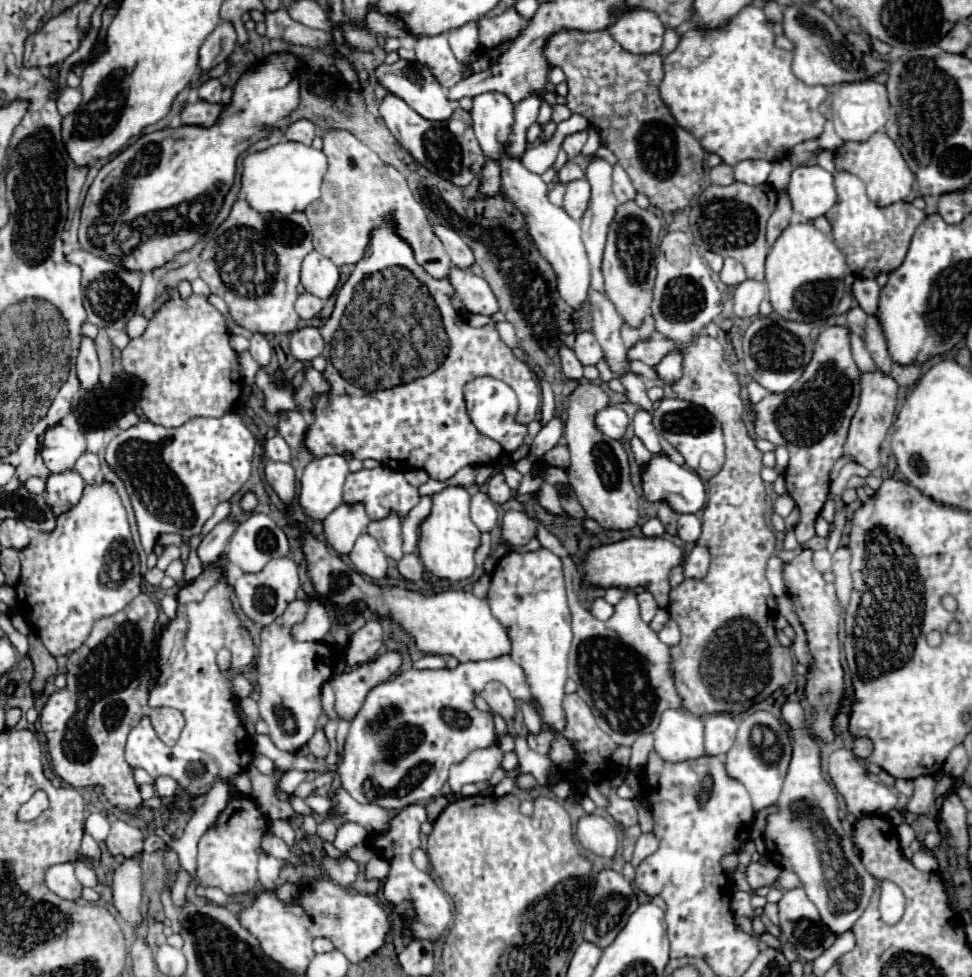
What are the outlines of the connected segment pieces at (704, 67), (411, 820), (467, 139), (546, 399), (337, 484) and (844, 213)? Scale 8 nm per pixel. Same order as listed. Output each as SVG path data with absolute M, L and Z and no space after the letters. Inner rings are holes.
M747 5L743 7L735 17L731 17L725 25L721 27L699 27L699 25L693 25L697 29L689 29L681 35L679 39L679 45L675 47L673 53L669 53L665 59L663 59L663 69L665 69L665 77L663 77L663 83L659 87L661 91L661 99L663 103L669 107L671 115L675 117L675 121L687 129L701 145L705 151L709 153L717 153L727 165L737 165L739 161L745 161L745 159L767 159L767 161L779 161L779 159L785 159L787 153L807 141L807 139L817 139L825 127L825 117L819 113L819 105L827 99L827 89L823 85L815 85L815 87L809 87L805 85L803 81L799 81L793 71L791 71L791 61L793 61L793 55L789 51L783 51L783 49L777 49L775 47L775 33L773 33L773 25L771 21L765 17L763 9L759 7L753 7L753 5Z
M423 803L409 805L393 819L391 831L377 833L371 837L371 847L391 863L391 873L383 885L383 893L385 893L387 901L391 901L395 905L395 911L405 917L409 917L411 909L417 911L417 917L413 921L409 921L409 925L405 927L405 933L413 933L417 939L435 941L443 935L443 931L447 929L447 925L451 921L451 903L449 903L449 897L443 893L443 889L431 879L431 875L425 875L423 871L419 871L411 861L413 849L417 849L421 845L419 827L425 821L427 821L425 805Z
M391 93L385 95L379 111L381 111L381 117L387 123L389 131L395 135L395 139L427 171L439 173L439 177L443 177L459 187L467 187L479 175L479 171L485 163L485 157L483 157L483 151L479 149L479 143L475 141L469 111L455 109L453 115L445 121L429 121L429 119L423 119L419 113L415 113L403 99L399 99Z
M539 377L541 381L541 389L543 389L543 407L541 407L541 425L547 425L547 421L551 421L555 417L555 401L553 401L553 391L549 387L547 381L543 381L543 377Z
M327 455L313 459L301 477L299 505L301 511L317 523L341 505L341 491L349 473L347 459L343 455Z
M835 173L835 187L837 187L837 203L825 215L833 225L833 241L847 257L847 263L857 277L877 277L879 273L895 271L909 249L909 241L925 219L925 213L915 209L911 203L893 203L889 207L879 207L869 201L863 181L859 181L851 173Z

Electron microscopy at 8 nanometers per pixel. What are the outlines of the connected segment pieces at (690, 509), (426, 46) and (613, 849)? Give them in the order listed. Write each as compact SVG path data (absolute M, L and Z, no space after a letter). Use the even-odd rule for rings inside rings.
M669 457L651 459L645 475L641 477L641 481L643 481L645 497L649 501L667 499L677 513L697 513L705 505L707 495L705 495L705 487L703 487L703 481L699 479L699 475L695 471L691 471L689 467L679 467Z
M435 35L435 37L419 37L417 47L415 47L417 61L421 65L427 65L433 73L433 77L443 85L443 87L453 87L457 81L463 79L463 65L455 59L447 35Z
M585 815L577 823L577 839L579 843L595 853L597 857L615 859L617 855L617 831L611 819L599 815Z

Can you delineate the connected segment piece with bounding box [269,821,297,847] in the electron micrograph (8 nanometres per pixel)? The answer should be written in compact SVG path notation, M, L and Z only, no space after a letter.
M277 821L277 825L269 825L269 831L271 831L271 833L275 833L277 837L281 837L289 847L291 847L291 845L295 845L295 841L297 841L293 827L291 827L291 825L287 825L285 821Z

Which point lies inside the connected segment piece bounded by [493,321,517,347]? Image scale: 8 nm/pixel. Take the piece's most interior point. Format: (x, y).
(505, 329)

